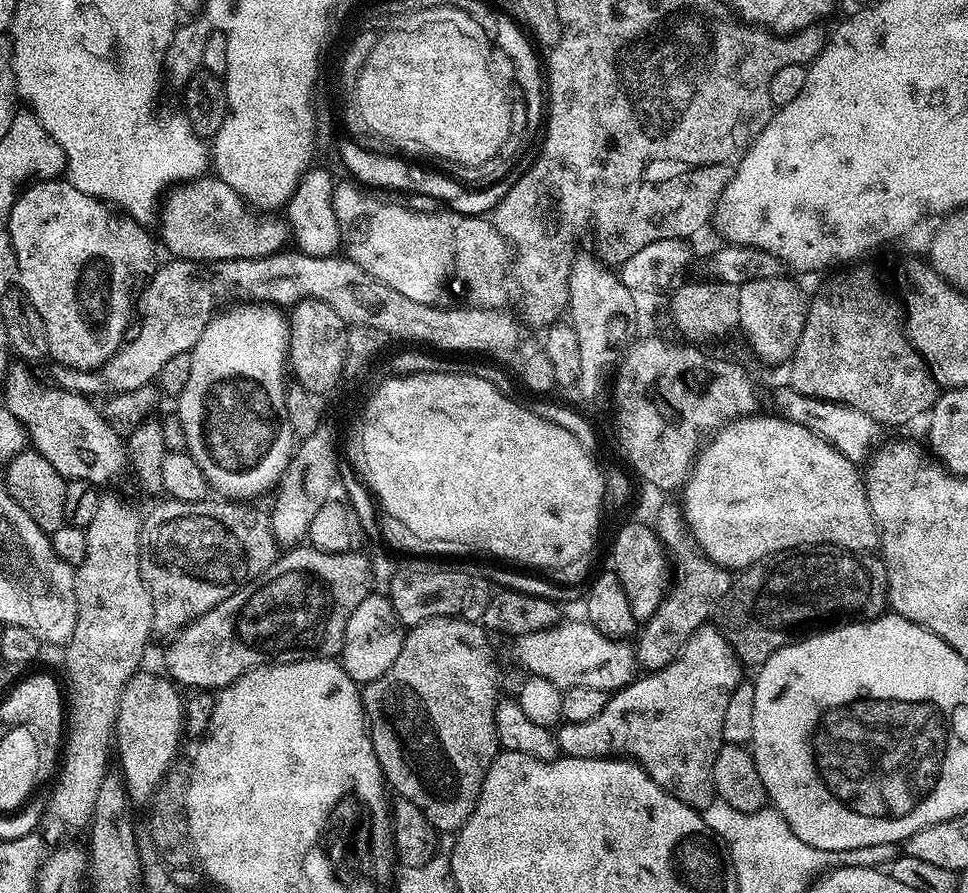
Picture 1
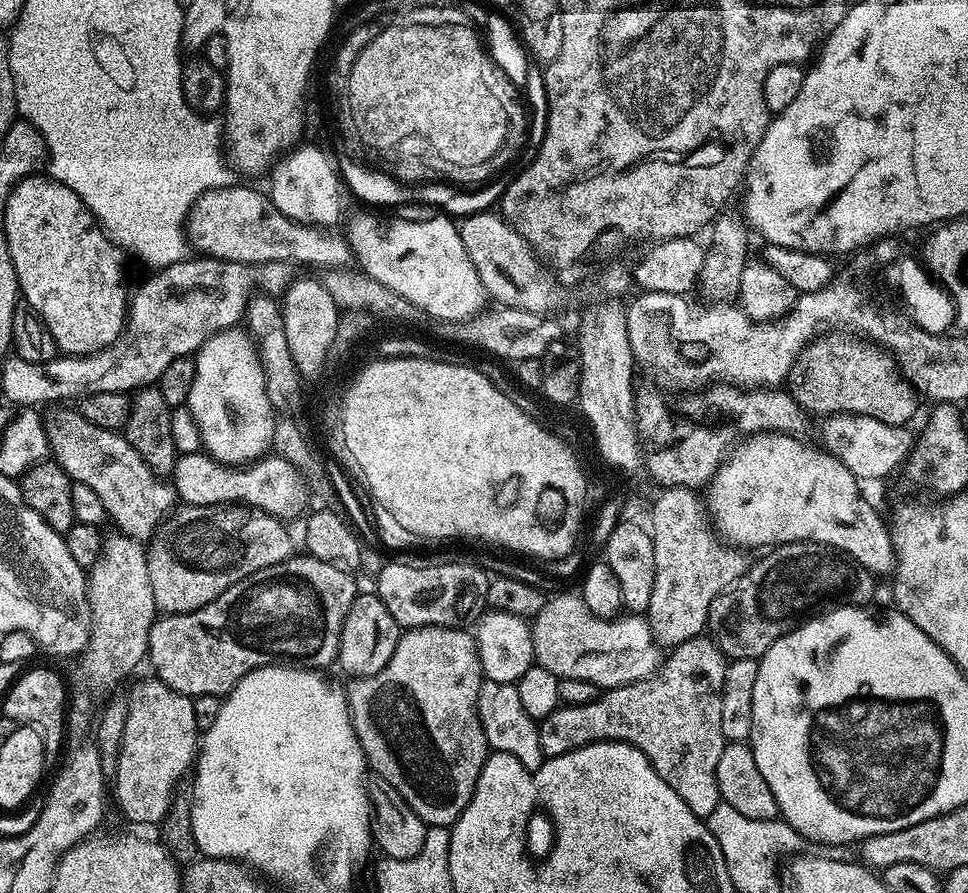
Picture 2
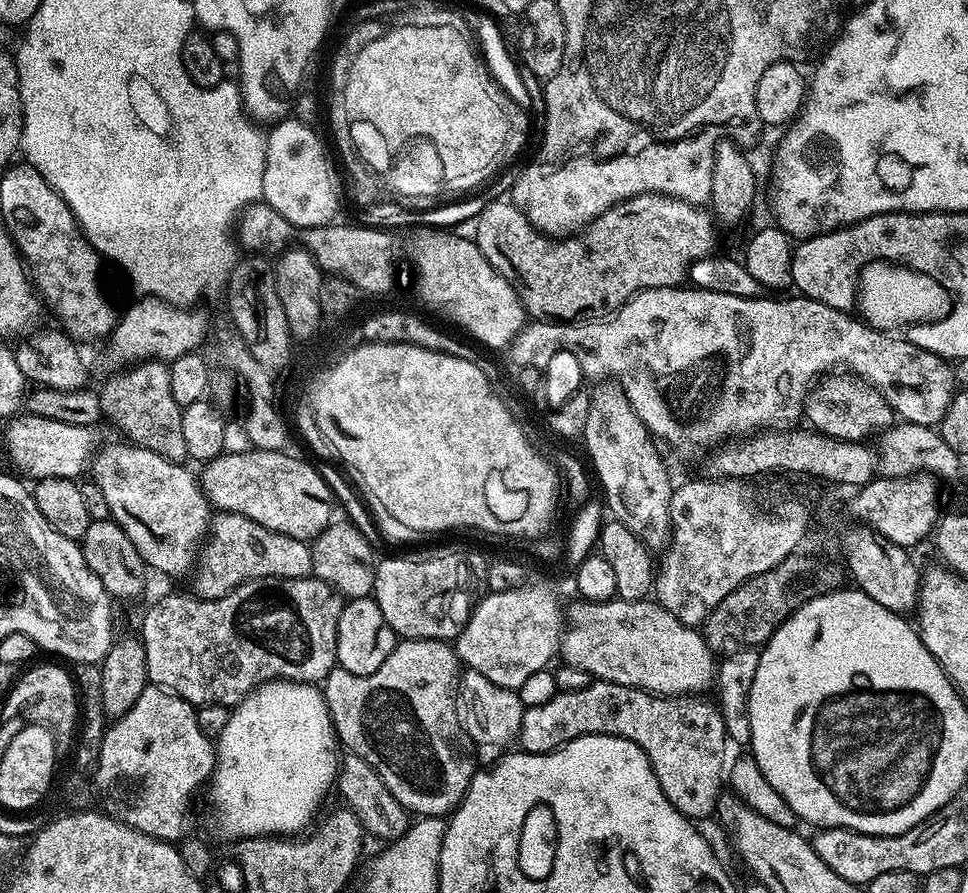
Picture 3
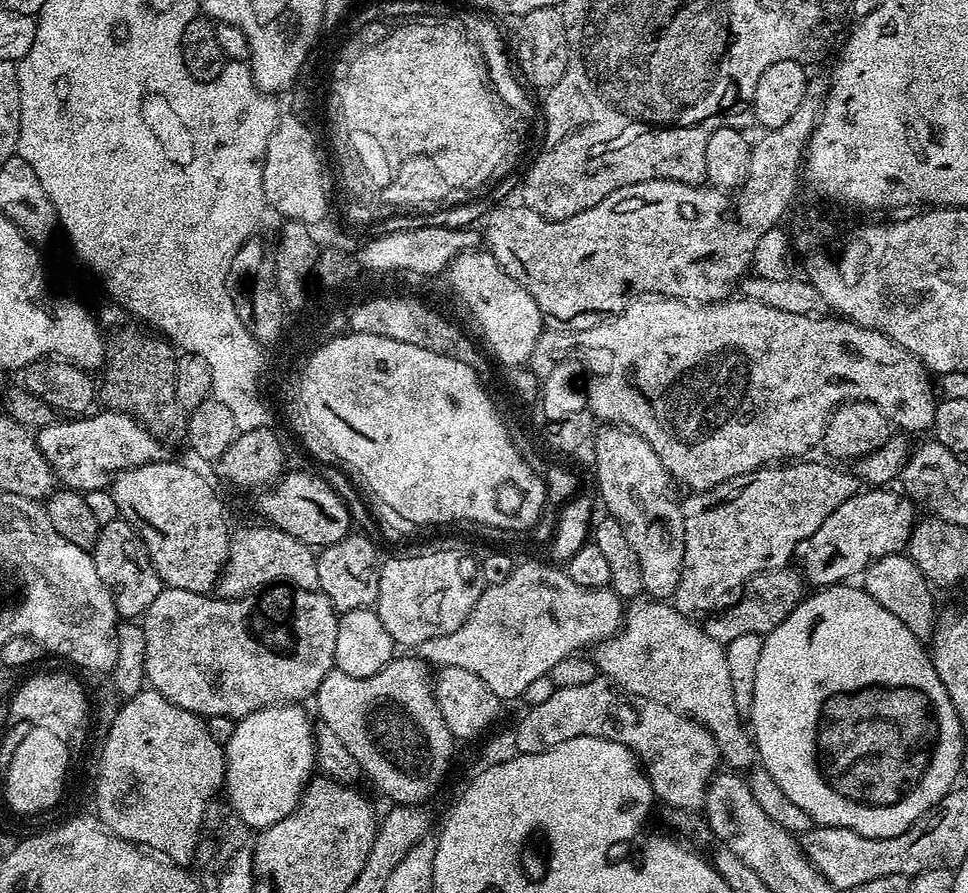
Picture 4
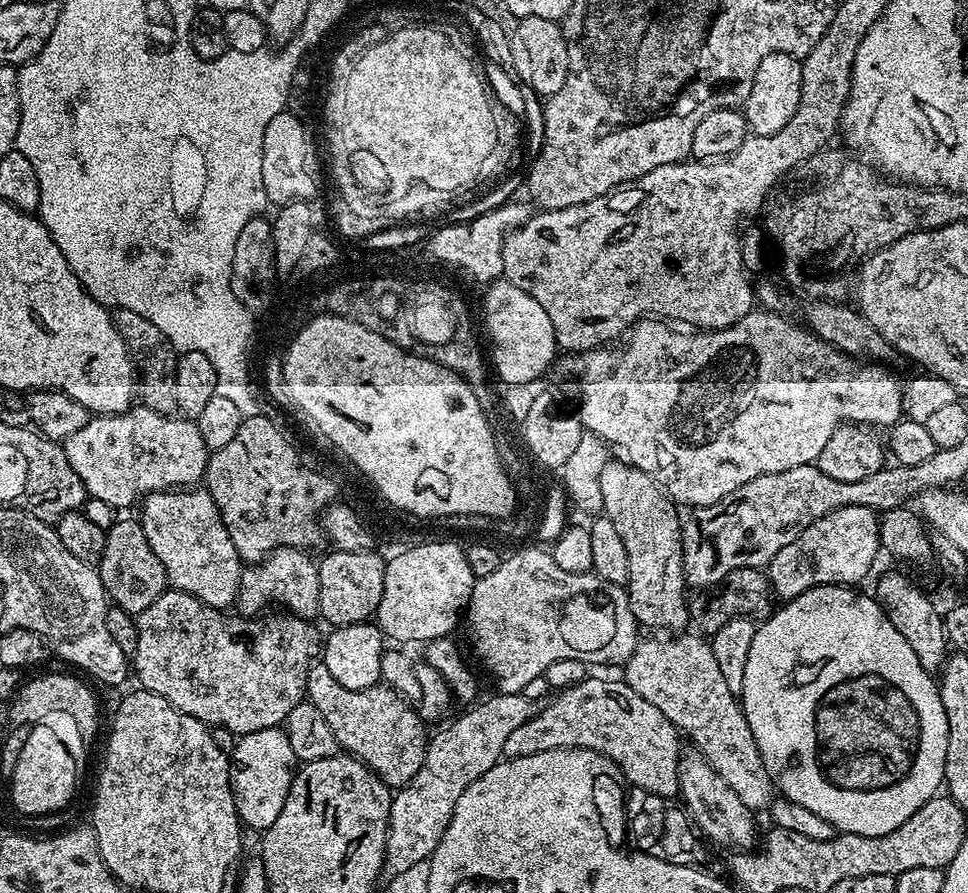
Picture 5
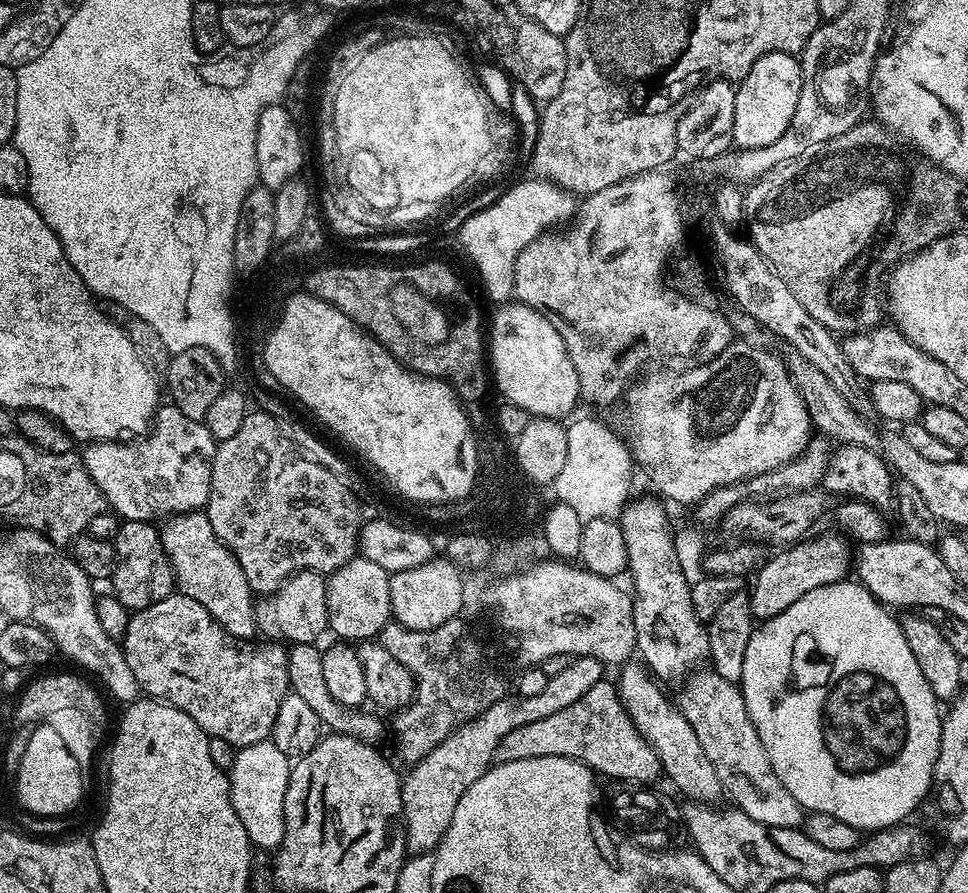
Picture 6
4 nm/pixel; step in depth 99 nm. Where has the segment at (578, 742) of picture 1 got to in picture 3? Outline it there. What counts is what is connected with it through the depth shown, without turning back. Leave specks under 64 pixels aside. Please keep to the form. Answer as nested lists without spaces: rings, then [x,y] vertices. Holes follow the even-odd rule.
[[[596,680],[593,682],[590,686],[586,686],[586,690],[574,690],[573,692],[562,692],[557,691],[556,696],[554,698],[550,698],[550,702],[542,702],[542,706],[534,706],[533,708],[525,708],[524,710],[524,718],[522,720],[522,726],[520,727],[520,734],[518,737],[518,744],[523,751],[529,752],[530,754],[542,754],[543,752],[552,752],[556,748],[561,748],[563,744],[568,744],[572,740],[577,740],[579,736],[621,736],[622,738],[626,738],[630,742],[634,742],[636,745],[638,745],[641,750],[646,754],[646,758],[650,763],[652,764],[652,769],[654,770],[654,774],[658,778],[658,782],[662,786],[662,790],[666,794],[666,798],[670,798],[670,802],[674,807],[678,809],[679,812],[683,814],[683,816],[687,816],[691,818],[693,821],[700,822],[700,819],[703,818],[703,816],[712,816],[713,813],[716,811],[716,803],[718,802],[718,798],[722,794],[722,788],[720,788],[720,783],[723,785],[726,780],[726,760],[724,764],[724,744],[726,745],[726,737],[724,734],[724,723],[722,722],[722,714],[720,713],[719,707],[711,699],[708,700],[700,700],[704,698],[697,698],[695,695],[692,694],[681,694],[675,698],[665,698],[662,696],[655,695],[650,692],[645,692],[642,688],[631,688],[630,686],[622,686],[621,684],[611,684],[609,680]]]

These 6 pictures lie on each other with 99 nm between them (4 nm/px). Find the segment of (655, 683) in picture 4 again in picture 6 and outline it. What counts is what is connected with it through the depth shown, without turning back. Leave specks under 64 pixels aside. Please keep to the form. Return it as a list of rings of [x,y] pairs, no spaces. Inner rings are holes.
[[[711,670],[691,673],[682,687],[684,689],[678,699],[680,713],[690,726],[694,726],[694,734],[698,734],[702,750],[706,750],[706,758],[710,758],[710,766],[714,766],[714,774],[718,774],[723,795],[729,796],[732,799],[729,801],[741,808],[751,820],[762,822],[762,826],[799,829],[804,822],[805,809],[801,808],[794,794],[778,782],[778,774],[774,774],[774,766],[770,766],[770,758],[766,758],[762,738],[758,738],[754,722],[750,722],[739,687]]]

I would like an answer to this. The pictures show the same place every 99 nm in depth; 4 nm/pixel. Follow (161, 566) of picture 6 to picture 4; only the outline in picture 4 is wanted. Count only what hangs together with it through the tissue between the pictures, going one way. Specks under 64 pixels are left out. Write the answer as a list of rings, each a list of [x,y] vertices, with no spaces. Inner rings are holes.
[[[118,518],[114,522],[110,522],[101,527],[96,542],[92,545],[90,551],[92,561],[94,562],[94,570],[98,570],[98,578],[102,578],[102,582],[112,592],[112,601],[116,607],[117,617],[123,618],[128,622],[143,617],[145,610],[150,606],[150,602],[154,602],[154,598],[158,598],[162,587],[160,575],[156,567],[152,565],[152,559],[146,550],[144,539],[125,520]]]

